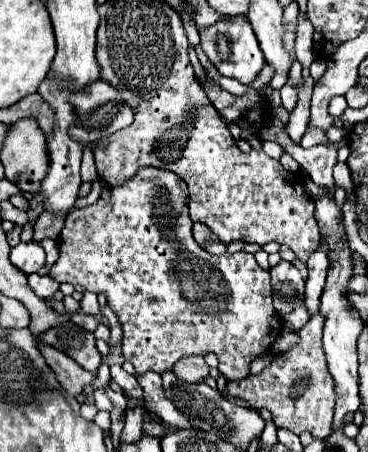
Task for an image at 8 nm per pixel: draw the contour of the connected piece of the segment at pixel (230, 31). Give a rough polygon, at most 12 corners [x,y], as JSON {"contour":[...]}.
{"contour":[[221,16],[201,46],[221,76],[249,84],[265,64],[247,16]]}

